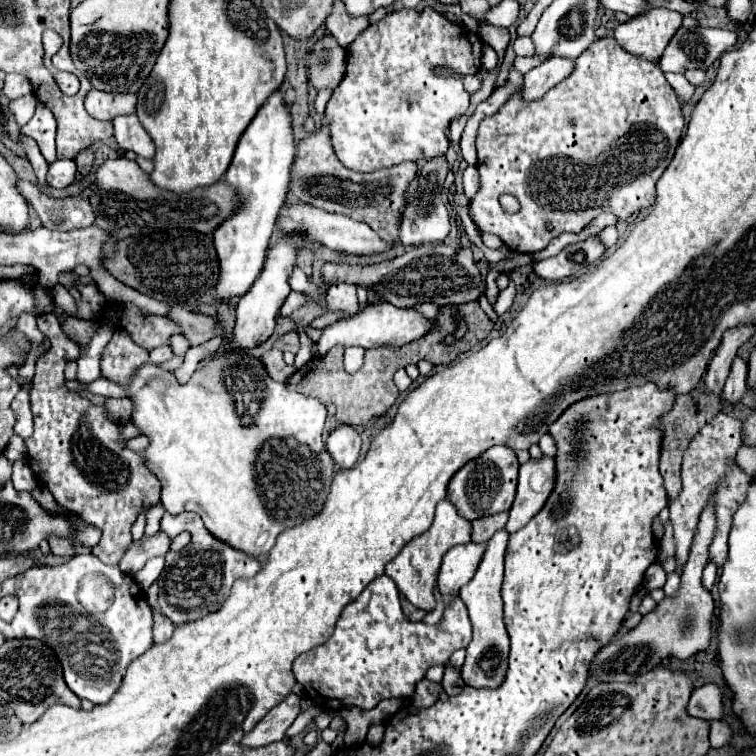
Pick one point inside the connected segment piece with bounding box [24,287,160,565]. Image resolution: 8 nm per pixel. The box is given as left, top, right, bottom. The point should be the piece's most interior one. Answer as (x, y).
(75, 449)

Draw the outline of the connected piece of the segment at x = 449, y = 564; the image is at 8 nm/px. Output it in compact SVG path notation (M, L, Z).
M466 543L452 547L444 555L442 573L438 573L438 591L442 593L444 605L450 605L450 599L458 595L460 587L474 577L482 561L482 551L486 551L486 543Z

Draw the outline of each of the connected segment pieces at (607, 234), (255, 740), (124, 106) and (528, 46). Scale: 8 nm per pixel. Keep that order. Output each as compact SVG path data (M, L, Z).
M606 227L606 229L602 229L600 231L600 241L602 241L602 245L604 245L604 249L610 249L616 241L618 241L618 231L616 231L616 227Z
M290 693L280 705L268 711L268 715L242 737L244 747L262 747L274 741L282 741L286 729L292 725L296 715L300 713L300 699L298 695Z
M92 89L86 97L86 111L98 121L112 121L114 115L130 115L136 107L134 93L104 93Z
M518 37L514 41L514 53L520 57L532 57L534 55L534 43L530 37Z

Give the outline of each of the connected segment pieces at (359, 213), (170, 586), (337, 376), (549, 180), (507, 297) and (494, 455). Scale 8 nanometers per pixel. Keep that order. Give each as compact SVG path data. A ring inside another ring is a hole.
M322 117L320 131L302 139L296 147L296 157L290 167L290 191L302 203L314 205L330 213L342 213L354 221L362 221L370 225L378 233L380 239L384 239L384 235L390 233L392 235L390 241L396 243L398 241L396 235L398 235L398 229L404 217L404 207L406 207L404 195L410 181L416 177L416 173L418 173L418 165L414 161L406 161L390 169L370 171L370 173L350 171L338 161L332 149L328 119Z
M164 513L160 529L166 531L170 537L178 535L180 531L188 531L192 535L192 541L182 551L166 553L166 565L162 575L158 577L160 593L156 609L166 615L174 625L190 623L218 611L228 599L230 587L236 579L250 579L260 571L260 563L256 559L212 537L196 513L182 513L178 517L170 517L168 513Z
M474 301L474 303L466 303L466 305L454 305L454 307L446 307L446 311L442 311L442 313L436 317L436 327L434 327L434 329L432 329L428 335L424 335L422 339L416 339L416 341L412 341L412 343L406 343L406 345L402 345L402 347L398 347L398 349L390 349L390 347L368 349L368 351L366 351L364 365L360 367L360 371L356 371L356 373L352 373L352 375L350 375L350 373L346 373L346 371L344 371L344 365L342 365L342 359L344 359L344 349L332 347L332 349L328 351L328 355L324 355L324 357L314 357L314 359L312 359L308 365L304 365L304 367L302 367L302 369L298 369L298 371L296 371L292 377L288 377L288 379L286 379L286 387L288 387L290 391L298 391L298 393L302 393L302 395L306 395L306 397L316 397L316 399L320 399L324 405L330 405L330 403L334 403L334 405L338 407L338 411L336 411L336 419L338 419L338 423L346 423L346 425L354 425L354 427L356 427L356 425L366 425L366 423L368 423L372 417L380 417L380 415L384 415L384 413L386 413L386 411L388 411L388 409L390 409L390 407L396 403L396 399L398 399L398 395L400 395L400 393L398 393L398 387L394 385L394 379L392 379L392 377L394 377L394 373L396 373L398 369L404 369L406 365L410 365L410 363L418 363L418 361L422 361L422 359L426 359L426 361L430 361L430 363L434 363L434 365L448 365L448 363L450 363L450 361L454 361L454 359L456 359L460 353L466 353L466 351L470 351L472 347L476 347L476 345L478 345L478 343L480 343L480 341L482 341L482 339L484 339L484 337L486 337L486 335L488 335L488 333L494 329L492 321L488 319L488 315L486 315L486 313L480 309L480 305L478 305L476 301ZM454 307L456 307L456 309L460 309L460 313L462 313L464 321L468 323L468 333L466 333L462 339L458 339L454 345L446 347L446 343L444 343L444 337L446 337L446 335L452 335L452 331L454 331L454 323L452 323L452 321L454 321L454 317L452 317L452 313L450 313L450 309L454 309Z
M604 37L604 39L596 39L576 61L576 69L570 77L566 77L562 83L558 83L556 87L552 87L542 99L534 101L534 103L526 103L522 99L522 93L516 91L514 95L510 95L510 99L498 109L498 113L494 113L492 117L482 119L480 129L478 129L478 137L476 137L476 149L478 149L478 173L480 173L480 191L476 193L476 197L470 203L470 217L476 223L476 227L480 231L486 233L494 233L498 235L512 251L518 253L536 253L542 251L554 237L558 237L564 231L570 233L580 233L594 217L598 217L600 213L614 213L616 221L622 223L626 221L632 213L646 209L650 205L656 203L656 181L660 179L660 175L666 171L666 167L670 165L670 161L674 159L676 147L680 143L682 137L682 129L684 129L684 115L678 103L678 97L674 93L674 89L668 85L668 81L664 79L664 73L660 71L660 67L652 61L640 59L630 55L628 51L624 51L614 37ZM502 193L510 193L520 201L520 209L518 213L510 215L506 213L500 203L498 197ZM546 225L552 225L552 231L546 229Z
M512 283L508 285L508 291L502 291L502 293L498 295L498 301L494 303L494 311L496 311L496 315L498 315L498 317L502 317L502 315L510 309L514 295L516 295L516 289L512 287Z
M494 445L482 455L478 455L478 459L472 459L454 473L454 477L448 483L448 499L454 503L458 513L468 521L496 515L512 507L516 495L516 479L518 479L518 459L514 449Z

